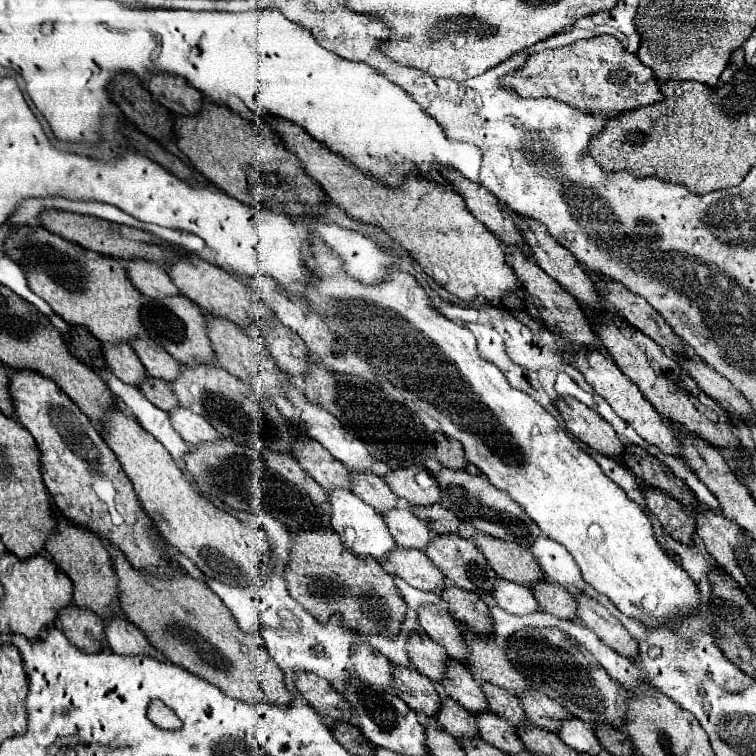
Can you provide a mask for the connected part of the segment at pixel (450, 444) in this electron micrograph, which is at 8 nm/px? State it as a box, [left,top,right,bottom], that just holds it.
[437,437,467,469]

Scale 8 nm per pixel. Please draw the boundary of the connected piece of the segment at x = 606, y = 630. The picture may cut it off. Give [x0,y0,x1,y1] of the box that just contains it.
[577,595,639,659]

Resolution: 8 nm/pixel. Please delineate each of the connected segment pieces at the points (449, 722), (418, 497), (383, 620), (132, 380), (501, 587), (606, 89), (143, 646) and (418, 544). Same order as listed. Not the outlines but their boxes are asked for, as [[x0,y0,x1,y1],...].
[[437,699,479,739],[383,467,439,505],[285,531,407,637],[105,345,149,387],[493,579,541,615],[501,37,663,113],[105,617,157,657],[383,507,437,551]]

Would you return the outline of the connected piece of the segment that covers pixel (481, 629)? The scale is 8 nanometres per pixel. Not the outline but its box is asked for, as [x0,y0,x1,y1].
[441,585,493,637]

